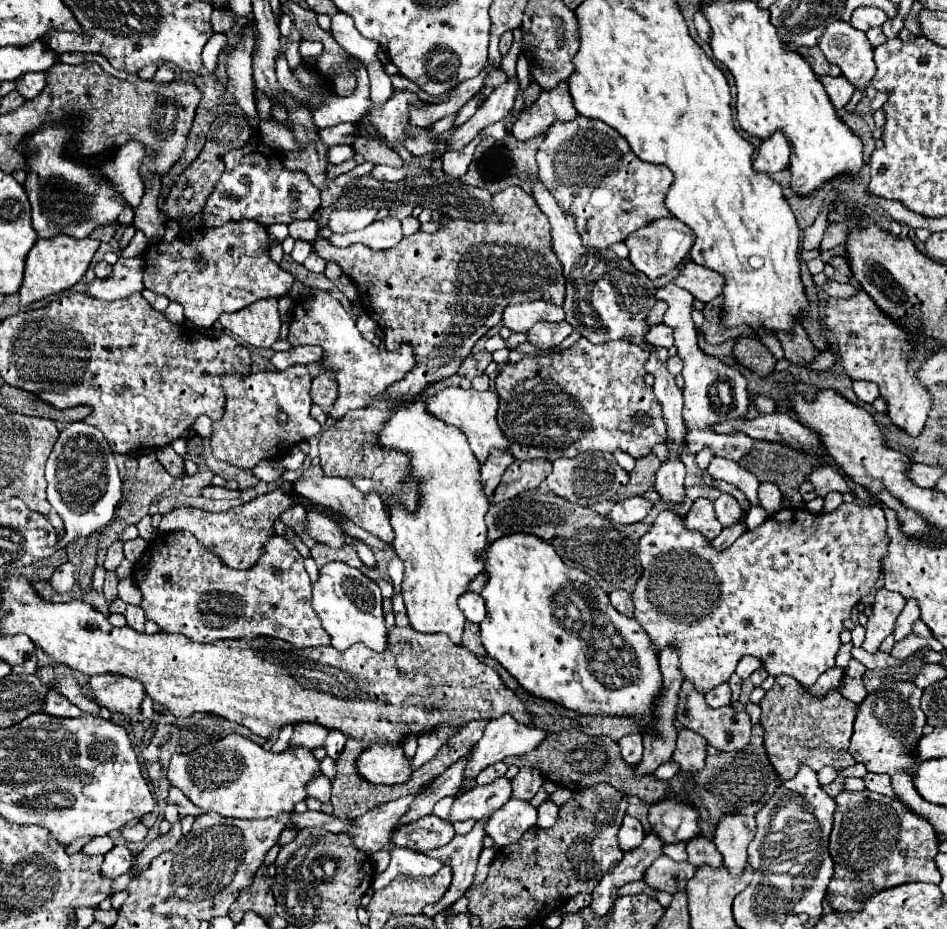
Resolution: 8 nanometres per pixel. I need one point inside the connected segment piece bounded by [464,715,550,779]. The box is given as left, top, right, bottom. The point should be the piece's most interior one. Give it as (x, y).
(505, 736)

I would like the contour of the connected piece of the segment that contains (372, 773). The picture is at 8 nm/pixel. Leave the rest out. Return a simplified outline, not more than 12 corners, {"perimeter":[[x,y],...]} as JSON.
{"perimeter":[[376,743],[358,757],[370,783],[398,785],[412,777],[402,745]]}

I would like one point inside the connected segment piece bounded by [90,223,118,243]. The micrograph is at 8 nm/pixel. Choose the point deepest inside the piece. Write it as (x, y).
(104, 234)

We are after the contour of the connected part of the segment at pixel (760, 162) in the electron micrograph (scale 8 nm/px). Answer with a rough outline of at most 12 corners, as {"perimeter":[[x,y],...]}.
{"perimeter":[[782,131],[760,143],[754,167],[776,173],[788,167],[790,145]]}

